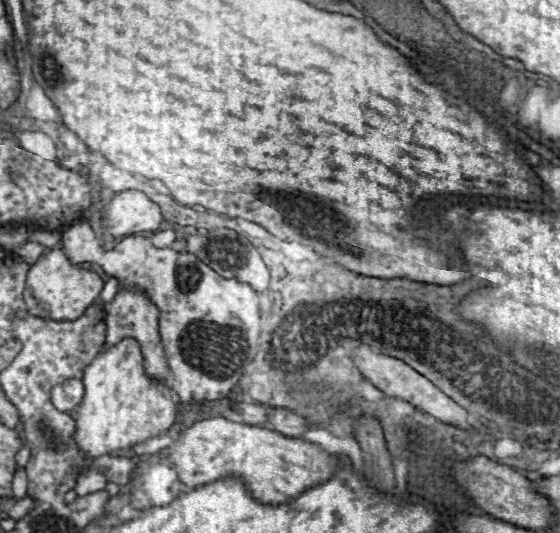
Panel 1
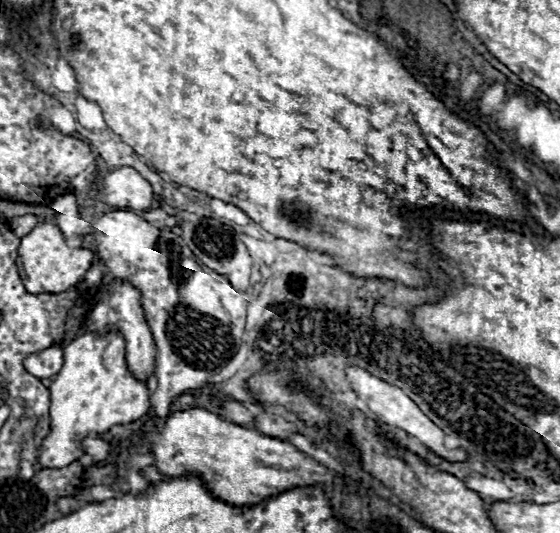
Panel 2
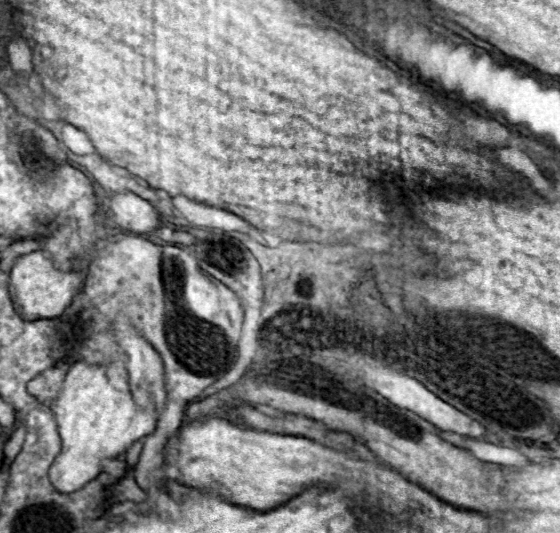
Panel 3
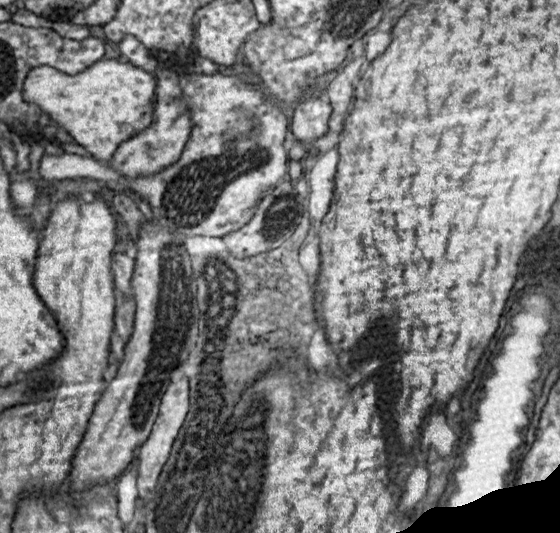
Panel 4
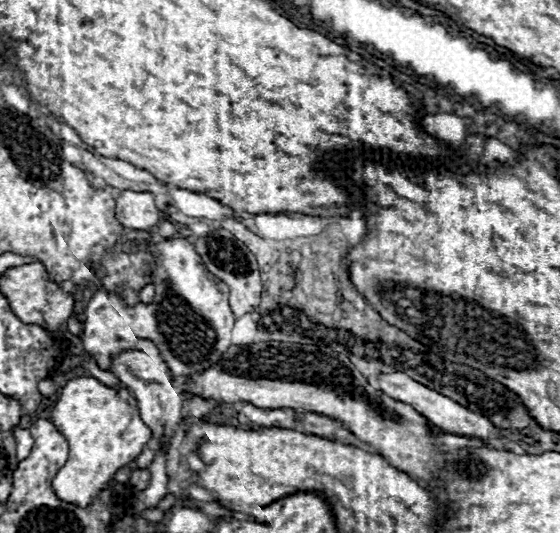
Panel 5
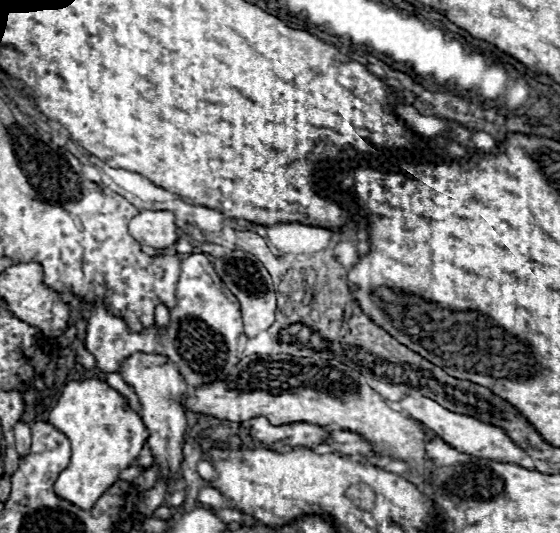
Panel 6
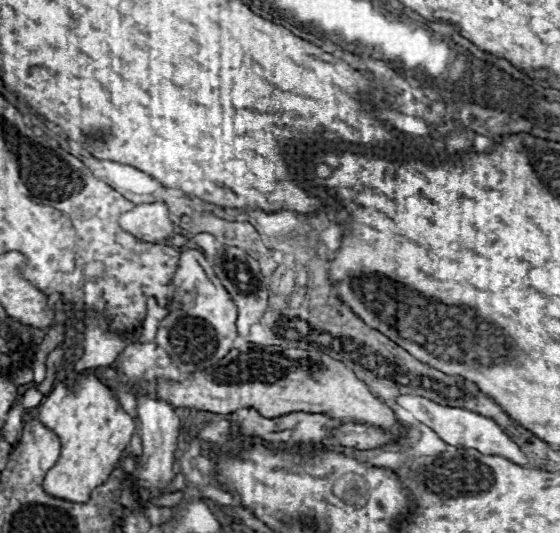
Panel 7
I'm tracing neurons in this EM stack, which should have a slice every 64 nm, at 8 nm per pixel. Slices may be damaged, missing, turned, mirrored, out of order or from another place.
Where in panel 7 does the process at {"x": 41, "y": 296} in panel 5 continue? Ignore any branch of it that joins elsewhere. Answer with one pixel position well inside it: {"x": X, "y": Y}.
{"x": 30, "y": 305}

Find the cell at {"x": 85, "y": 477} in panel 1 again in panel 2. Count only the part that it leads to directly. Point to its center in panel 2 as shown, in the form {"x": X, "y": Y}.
{"x": 96, "y": 391}

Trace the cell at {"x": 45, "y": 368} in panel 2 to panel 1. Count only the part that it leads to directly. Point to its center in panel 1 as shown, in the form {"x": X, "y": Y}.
{"x": 67, "y": 399}

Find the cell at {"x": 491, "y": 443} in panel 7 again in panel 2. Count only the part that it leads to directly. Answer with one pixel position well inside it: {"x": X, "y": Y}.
{"x": 393, "y": 407}

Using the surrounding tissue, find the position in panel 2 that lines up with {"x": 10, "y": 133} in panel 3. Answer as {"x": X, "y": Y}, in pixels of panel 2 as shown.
{"x": 21, "y": 98}

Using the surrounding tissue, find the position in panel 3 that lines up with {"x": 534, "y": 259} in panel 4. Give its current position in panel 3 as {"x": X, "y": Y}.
{"x": 309, "y": 14}

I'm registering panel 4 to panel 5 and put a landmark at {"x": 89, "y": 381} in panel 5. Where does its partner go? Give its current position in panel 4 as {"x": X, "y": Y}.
{"x": 147, "y": 87}

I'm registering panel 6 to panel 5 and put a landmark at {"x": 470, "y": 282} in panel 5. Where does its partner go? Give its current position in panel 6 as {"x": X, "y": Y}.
{"x": 484, "y": 298}

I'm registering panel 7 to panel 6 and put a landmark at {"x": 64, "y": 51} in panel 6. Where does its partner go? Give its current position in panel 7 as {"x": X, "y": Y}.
{"x": 56, "y": 43}

